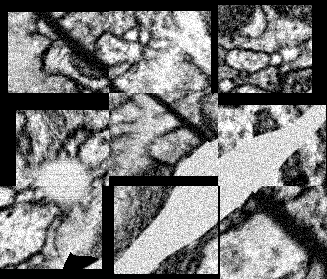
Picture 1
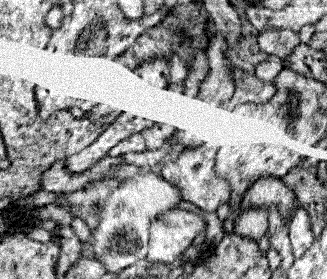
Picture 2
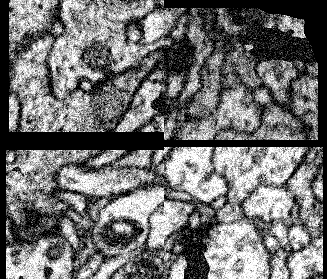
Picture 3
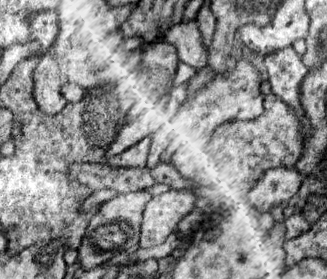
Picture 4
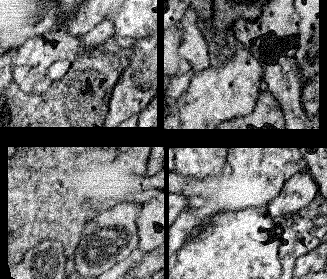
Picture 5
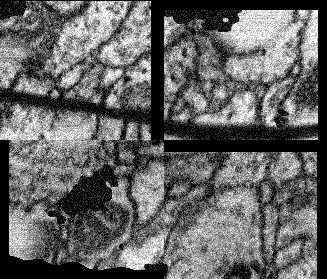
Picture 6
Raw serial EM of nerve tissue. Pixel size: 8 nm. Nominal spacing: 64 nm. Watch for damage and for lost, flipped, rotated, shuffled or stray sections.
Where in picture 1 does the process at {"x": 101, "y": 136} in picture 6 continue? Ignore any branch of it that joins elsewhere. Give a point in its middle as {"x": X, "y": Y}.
{"x": 129, "y": 113}

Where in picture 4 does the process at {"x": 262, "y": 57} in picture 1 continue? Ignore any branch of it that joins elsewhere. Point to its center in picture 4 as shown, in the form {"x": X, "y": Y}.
{"x": 286, "y": 72}

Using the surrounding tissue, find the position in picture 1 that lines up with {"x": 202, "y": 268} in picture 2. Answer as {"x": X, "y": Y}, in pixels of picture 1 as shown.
{"x": 231, "y": 229}

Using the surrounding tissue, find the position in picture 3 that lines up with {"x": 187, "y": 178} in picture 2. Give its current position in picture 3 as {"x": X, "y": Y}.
{"x": 188, "y": 171}

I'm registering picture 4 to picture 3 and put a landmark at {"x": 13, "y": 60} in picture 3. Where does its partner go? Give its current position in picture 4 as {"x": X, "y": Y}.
{"x": 4, "y": 74}

